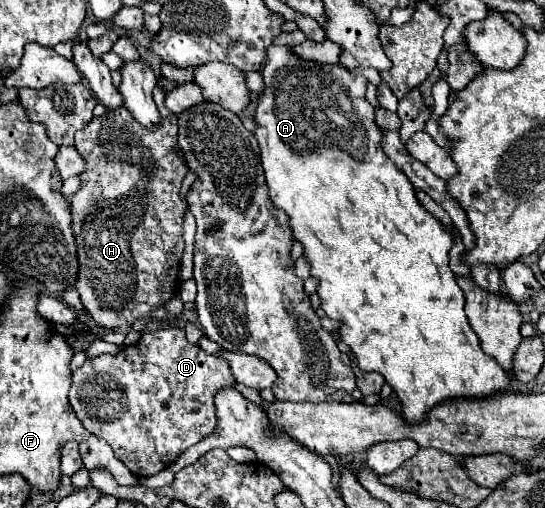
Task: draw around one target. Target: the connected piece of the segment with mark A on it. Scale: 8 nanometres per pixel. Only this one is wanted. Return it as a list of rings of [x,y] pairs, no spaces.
[[[289,46],[277,48],[277,70],[275,72],[261,72],[265,80],[265,88],[259,94],[259,104],[255,108],[255,138],[261,148],[261,164],[265,170],[265,180],[269,186],[271,202],[283,210],[289,216],[289,228],[293,234],[293,240],[303,244],[303,256],[311,266],[311,276],[319,280],[317,294],[321,298],[321,308],[325,314],[333,320],[339,320],[341,324],[341,340],[351,346],[351,350],[357,356],[357,364],[361,370],[367,372],[379,372],[383,374],[385,382],[397,392],[401,404],[403,404],[403,416],[407,422],[419,422],[425,418],[427,410],[435,404],[447,400],[447,398],[483,398],[497,392],[503,392],[509,386],[509,376],[501,366],[487,356],[481,346],[479,338],[473,332],[467,316],[465,316],[465,298],[463,290],[459,288],[455,274],[449,268],[449,250],[453,246],[453,240],[445,226],[431,216],[421,202],[415,196],[415,188],[409,182],[409,178],[389,160],[389,156],[383,152],[383,130],[375,124],[375,108],[367,102],[365,90],[367,90],[367,78],[355,76],[351,70],[345,70],[345,66],[339,64],[319,64],[319,62],[305,62],[305,58],[297,58]]]

